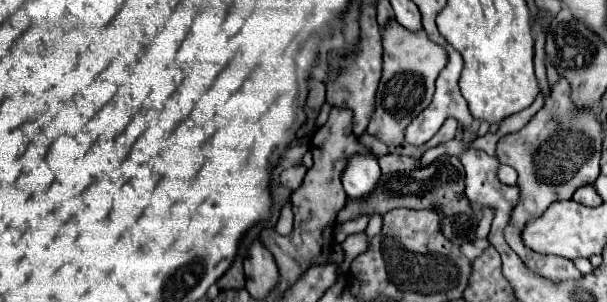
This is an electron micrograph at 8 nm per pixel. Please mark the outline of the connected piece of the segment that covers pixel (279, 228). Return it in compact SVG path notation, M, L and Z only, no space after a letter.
M285 204L281 210L275 230L281 235L288 235L293 228L293 217L291 204Z

